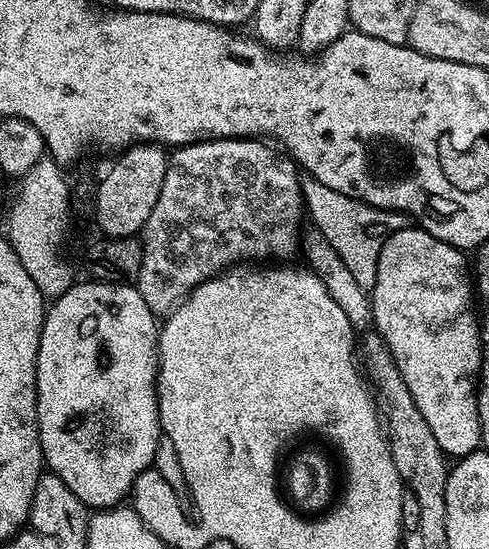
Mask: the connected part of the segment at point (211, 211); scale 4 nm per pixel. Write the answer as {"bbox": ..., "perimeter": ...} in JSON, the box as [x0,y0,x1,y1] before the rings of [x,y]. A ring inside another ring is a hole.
{"bbox":[136,137,304,315],"perimeter":[[[220,137],[212,141],[197,141],[195,145],[179,145],[169,154],[167,160],[166,174],[163,177],[163,186],[160,187],[160,195],[152,213],[148,216],[146,225],[140,232],[142,242],[142,262],[140,271],[136,278],[136,287],[148,303],[148,307],[156,315],[169,315],[173,313],[186,296],[191,293],[200,283],[209,281],[210,278],[218,276],[219,273],[229,270],[231,265],[239,263],[266,263],[269,257],[275,257],[275,262],[282,263],[300,249],[300,242],[304,237],[302,229],[302,217],[304,221],[304,200],[302,197],[302,183],[300,180],[300,169],[297,164],[285,152],[277,148],[269,149],[261,145],[258,139],[239,139],[236,137]]]}

